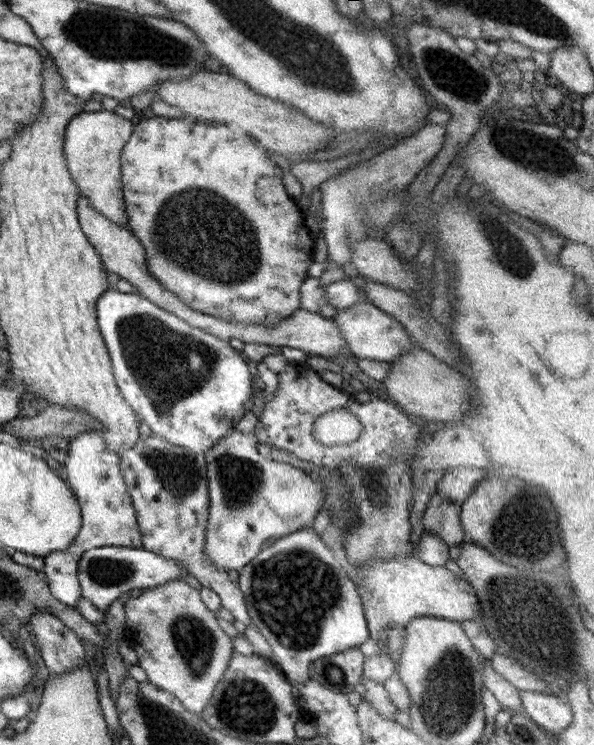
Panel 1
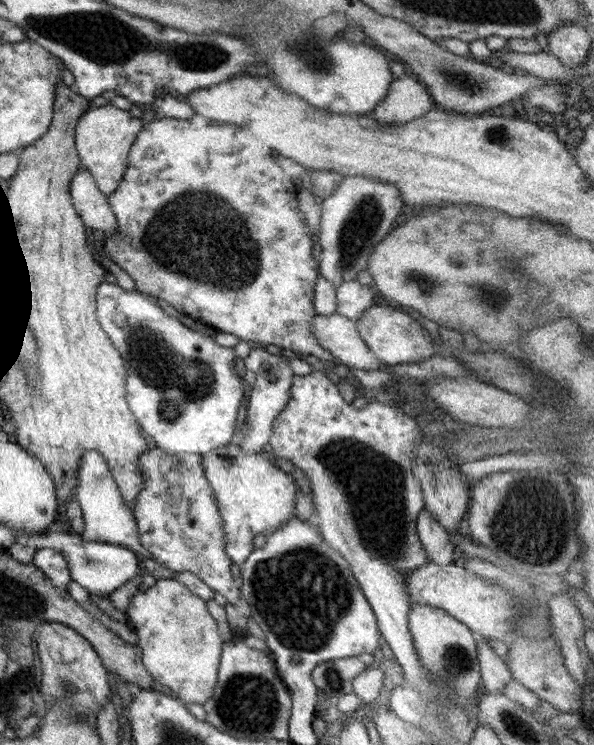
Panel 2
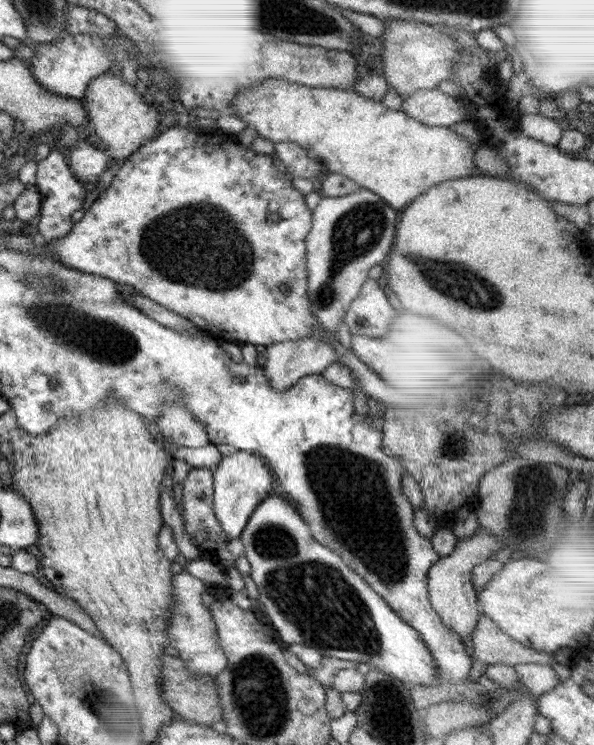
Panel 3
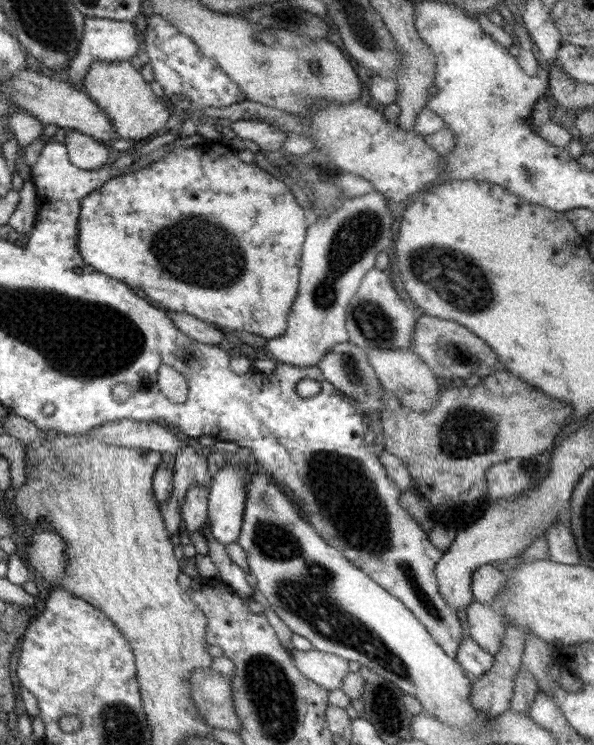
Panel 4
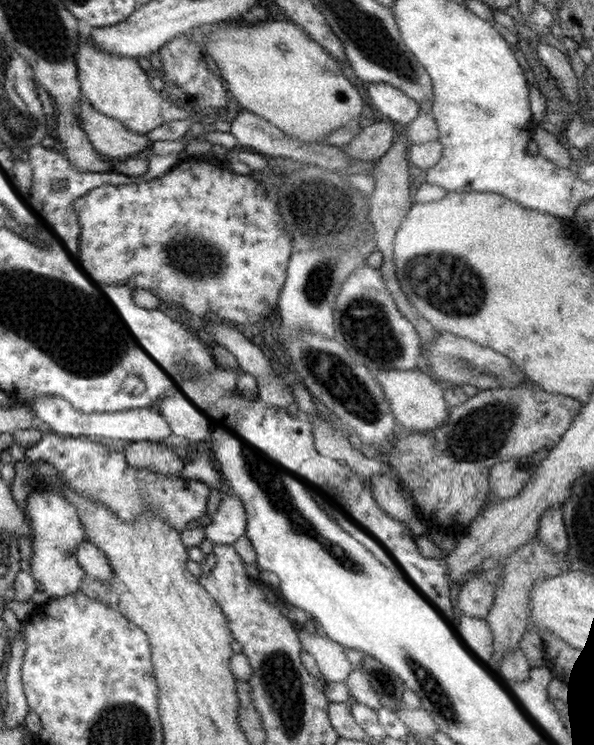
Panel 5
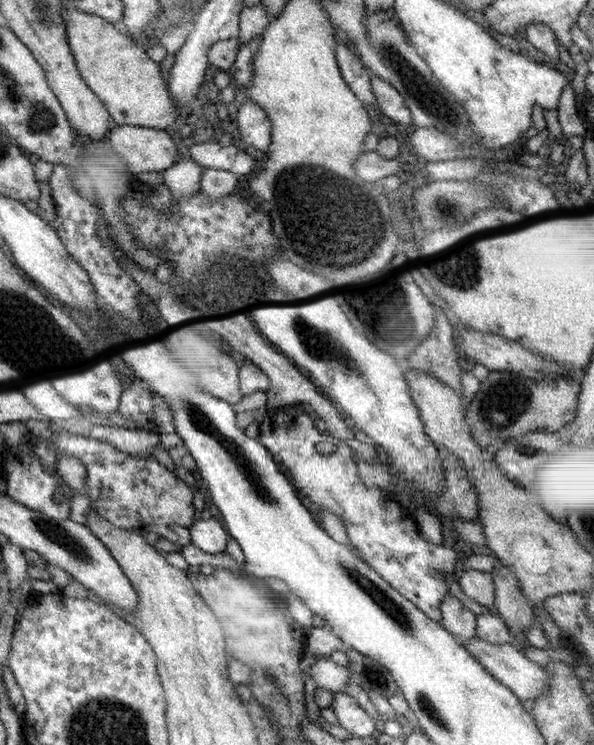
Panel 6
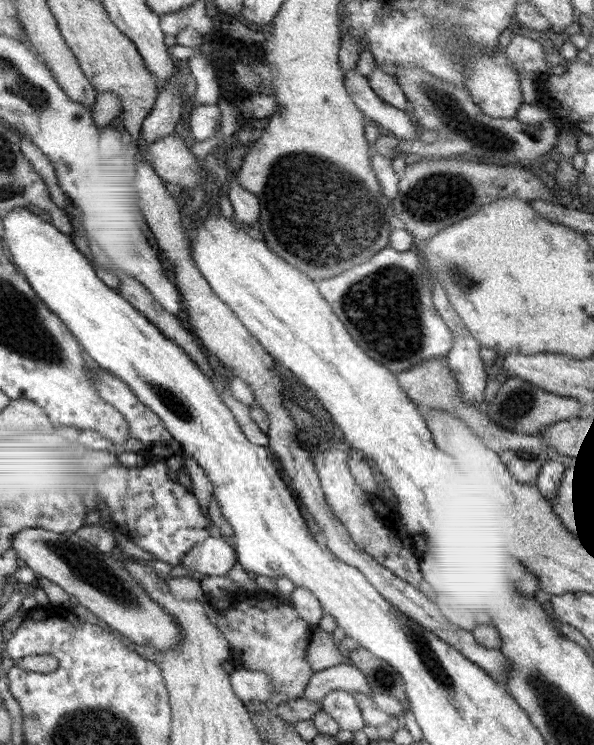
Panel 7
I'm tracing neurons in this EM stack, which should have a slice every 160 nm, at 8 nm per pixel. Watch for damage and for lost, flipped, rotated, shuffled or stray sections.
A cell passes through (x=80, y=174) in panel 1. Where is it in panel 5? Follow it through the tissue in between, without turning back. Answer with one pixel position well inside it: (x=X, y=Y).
(x=114, y=85)

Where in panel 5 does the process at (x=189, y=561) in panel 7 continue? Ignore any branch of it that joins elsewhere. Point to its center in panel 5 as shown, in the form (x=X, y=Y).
(x=228, y=525)

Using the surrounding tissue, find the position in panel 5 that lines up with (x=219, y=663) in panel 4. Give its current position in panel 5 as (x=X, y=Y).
(x=226, y=656)

